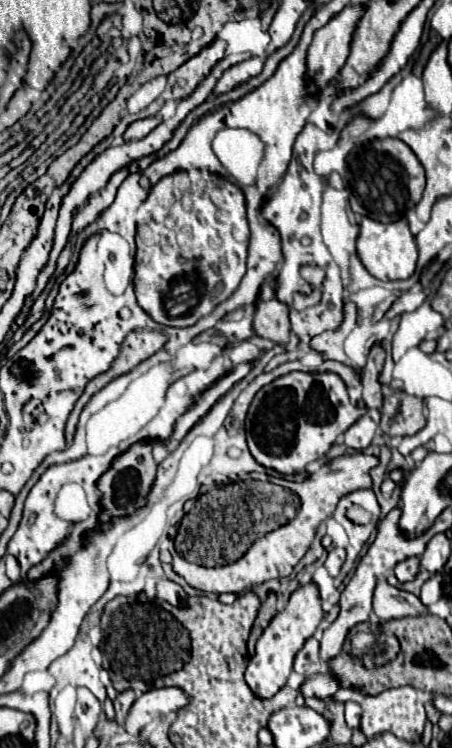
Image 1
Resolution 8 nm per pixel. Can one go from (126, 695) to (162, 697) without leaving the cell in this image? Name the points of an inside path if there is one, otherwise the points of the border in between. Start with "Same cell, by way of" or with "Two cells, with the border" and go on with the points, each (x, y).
Two cells, with the border (124, 727), (125, 718), (127, 718), (129, 708), (131, 708), (133, 702), (135, 702), (137, 694)

